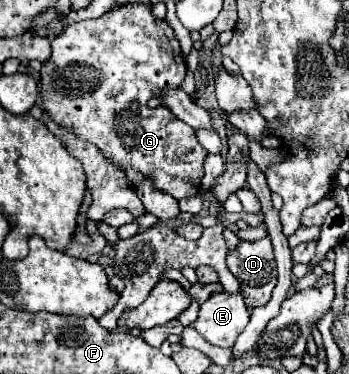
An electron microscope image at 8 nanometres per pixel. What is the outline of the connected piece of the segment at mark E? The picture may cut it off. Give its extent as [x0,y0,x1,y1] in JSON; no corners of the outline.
[191,294,249,348]

